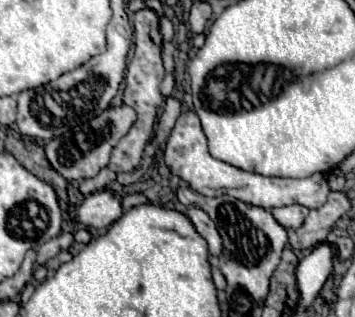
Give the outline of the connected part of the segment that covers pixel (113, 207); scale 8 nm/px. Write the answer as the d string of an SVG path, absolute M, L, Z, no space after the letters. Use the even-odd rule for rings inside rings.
M108 190L94 192L94 194L86 196L78 208L80 222L84 226L96 228L96 230L108 228L116 218L120 218L120 214L122 214L120 200Z

